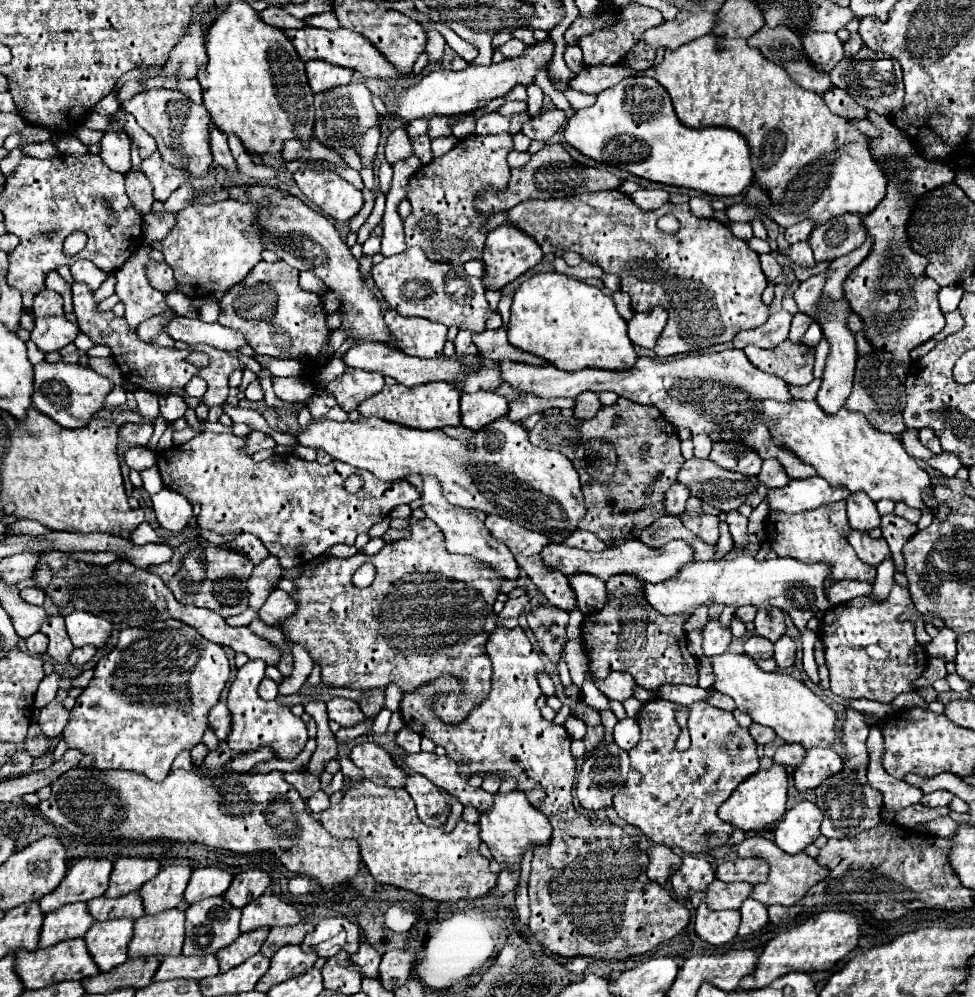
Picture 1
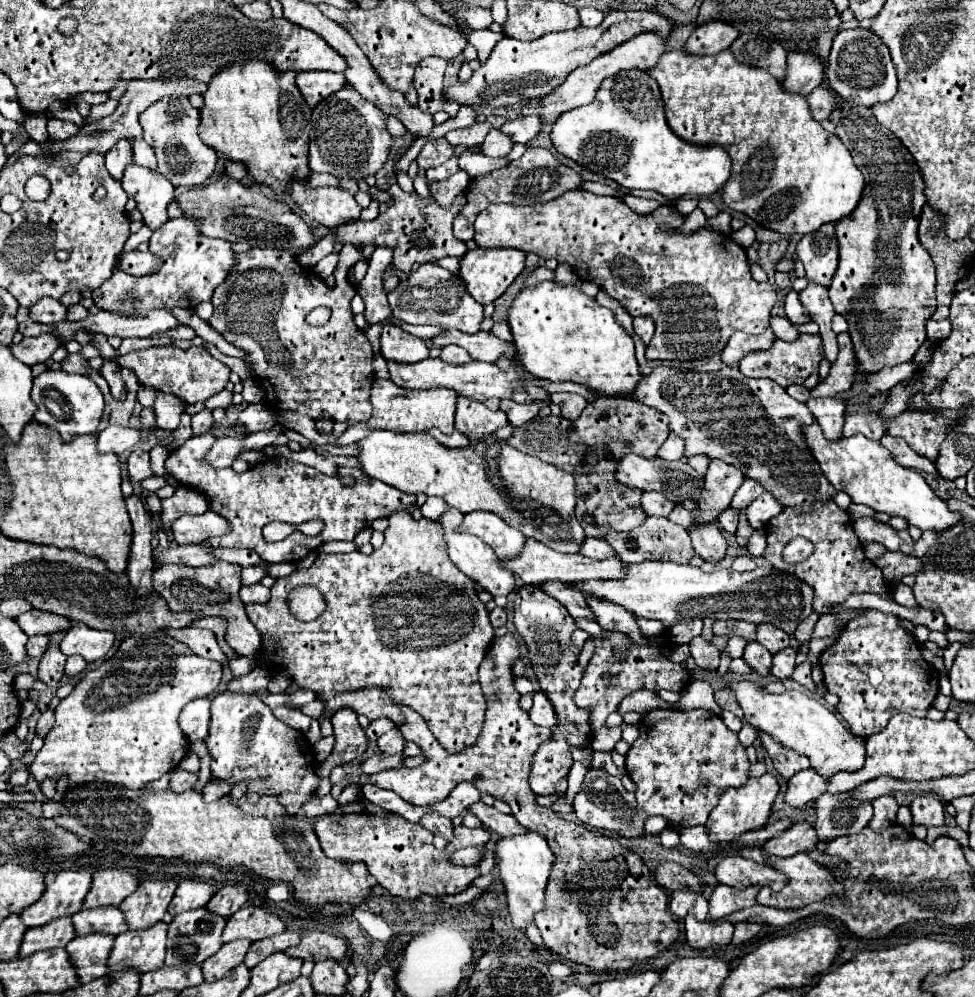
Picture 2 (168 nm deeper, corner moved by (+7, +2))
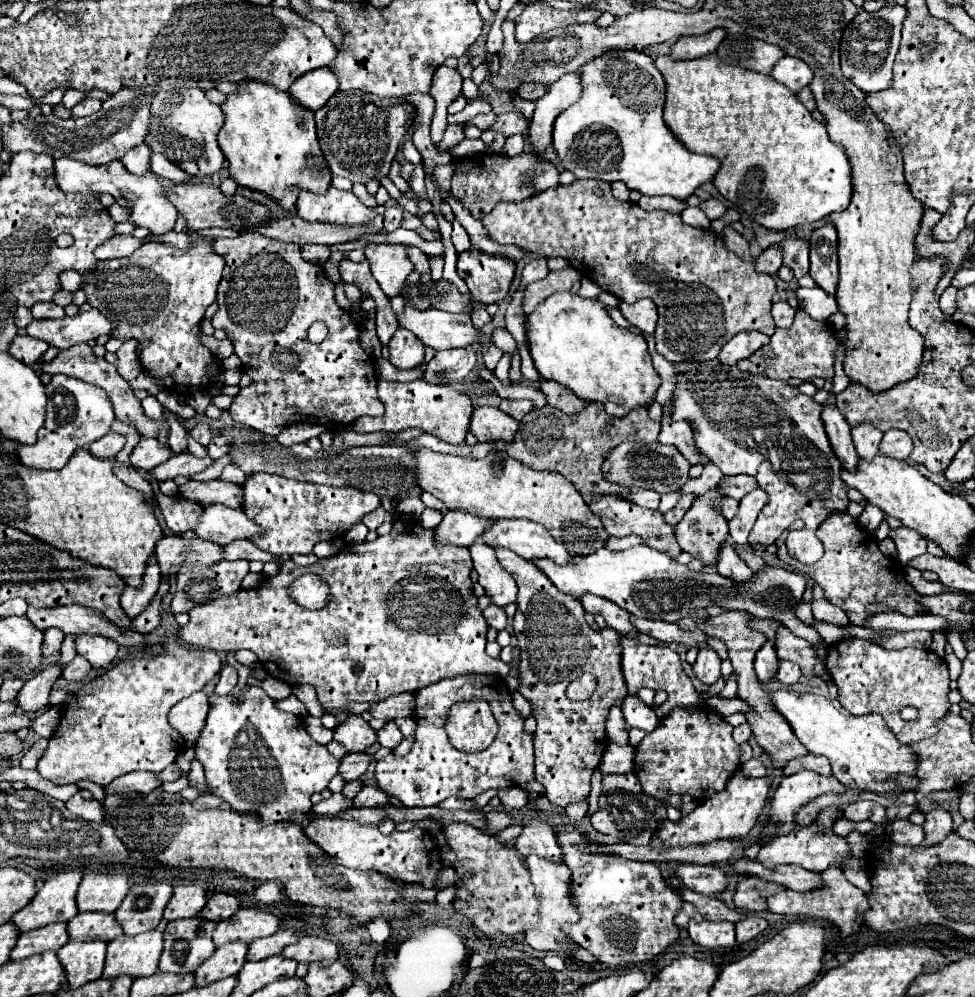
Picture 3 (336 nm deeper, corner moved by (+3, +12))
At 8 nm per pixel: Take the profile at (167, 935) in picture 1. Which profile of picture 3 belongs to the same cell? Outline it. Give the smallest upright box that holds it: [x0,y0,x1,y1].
[104,930,162,978]

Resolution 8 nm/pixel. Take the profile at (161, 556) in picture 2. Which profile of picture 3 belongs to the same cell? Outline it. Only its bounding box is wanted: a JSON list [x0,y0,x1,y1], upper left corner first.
[224,540,280,562]

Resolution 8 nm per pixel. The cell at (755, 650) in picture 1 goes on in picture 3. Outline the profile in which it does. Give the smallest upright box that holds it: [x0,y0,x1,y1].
[754,644,778,682]

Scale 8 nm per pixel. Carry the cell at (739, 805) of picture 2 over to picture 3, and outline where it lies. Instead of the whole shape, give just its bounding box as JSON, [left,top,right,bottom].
[658,774,770,848]

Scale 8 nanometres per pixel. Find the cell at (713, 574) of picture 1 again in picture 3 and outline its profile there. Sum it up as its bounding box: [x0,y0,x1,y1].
[532,546,826,664]

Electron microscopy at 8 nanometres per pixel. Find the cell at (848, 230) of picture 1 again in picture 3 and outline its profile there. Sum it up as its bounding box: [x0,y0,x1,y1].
[810,224,838,296]

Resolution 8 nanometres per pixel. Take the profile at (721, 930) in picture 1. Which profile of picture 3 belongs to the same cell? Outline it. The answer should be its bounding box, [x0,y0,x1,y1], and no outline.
[688,920,736,950]

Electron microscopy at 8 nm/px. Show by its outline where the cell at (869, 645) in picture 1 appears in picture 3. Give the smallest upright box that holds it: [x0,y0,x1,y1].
[826,638,950,744]

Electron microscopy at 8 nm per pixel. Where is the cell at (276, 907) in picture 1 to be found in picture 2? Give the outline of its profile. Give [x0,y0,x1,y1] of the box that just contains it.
[222,904,286,942]

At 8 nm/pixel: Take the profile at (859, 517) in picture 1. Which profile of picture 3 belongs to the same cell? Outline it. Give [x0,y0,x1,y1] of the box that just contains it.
[890,526,926,566]

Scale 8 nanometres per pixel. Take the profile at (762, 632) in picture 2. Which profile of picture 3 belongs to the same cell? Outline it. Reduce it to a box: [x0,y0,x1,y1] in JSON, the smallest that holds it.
[776,626,816,678]

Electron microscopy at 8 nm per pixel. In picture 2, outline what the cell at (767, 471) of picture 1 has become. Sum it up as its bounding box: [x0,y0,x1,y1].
[732,478,764,510]

